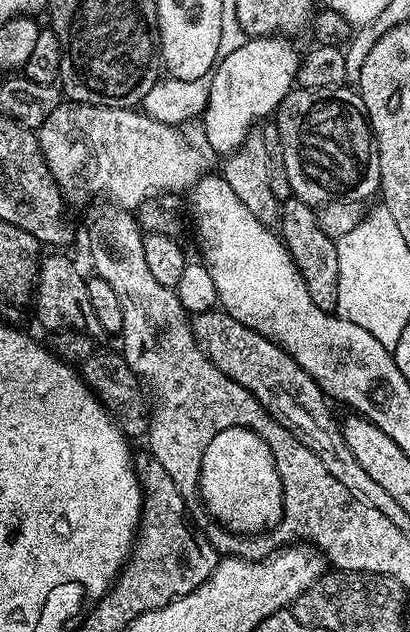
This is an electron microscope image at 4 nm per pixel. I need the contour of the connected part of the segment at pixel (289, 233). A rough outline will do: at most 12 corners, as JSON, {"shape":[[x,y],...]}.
{"shape":[[280,207],[278,236],[314,307],[336,313],[338,251],[316,209]]}

